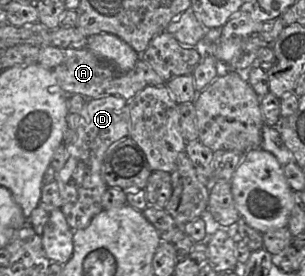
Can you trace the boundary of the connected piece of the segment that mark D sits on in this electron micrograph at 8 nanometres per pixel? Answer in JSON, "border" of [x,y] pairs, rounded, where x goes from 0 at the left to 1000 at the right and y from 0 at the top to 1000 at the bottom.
{"border":[[[361,344],[289,359],[262,406],[243,475],[223,475],[210,525],[223,551],[213,598],[184,623],[200,710],[200,761],[239,833],[285,822],[338,761],[334,717],[354,681],[338,645],[338,587],[364,522],[423,493],[426,395],[420,366],[397,348]]]}

